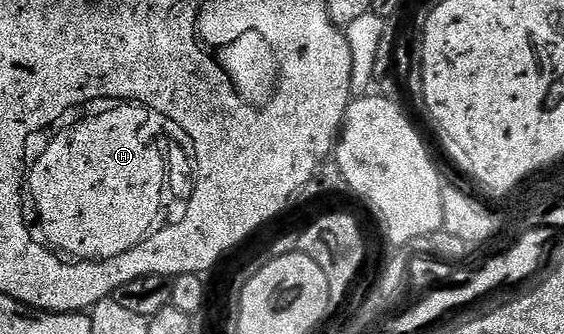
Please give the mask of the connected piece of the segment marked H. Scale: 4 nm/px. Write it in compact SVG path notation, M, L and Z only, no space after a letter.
M120 108L120 112L108 112L108 116L100 116L100 120L88 120L88 124L80 124L80 128L64 132L64 136L60 136L60 140L48 148L48 156L36 164L32 188L36 188L36 200L40 200L44 232L48 232L48 240L52 240L52 244L36 244L36 248L40 248L40 252L48 252L56 264L64 264L64 268L84 268L84 264L112 264L112 260L120 260L120 256L128 256L128 252L144 248L144 244L136 244L136 240L148 232L156 204L160 204L160 152L156 152L156 144L148 144L148 140L144 140L144 124L148 124L148 112L136 112L136 108Z

